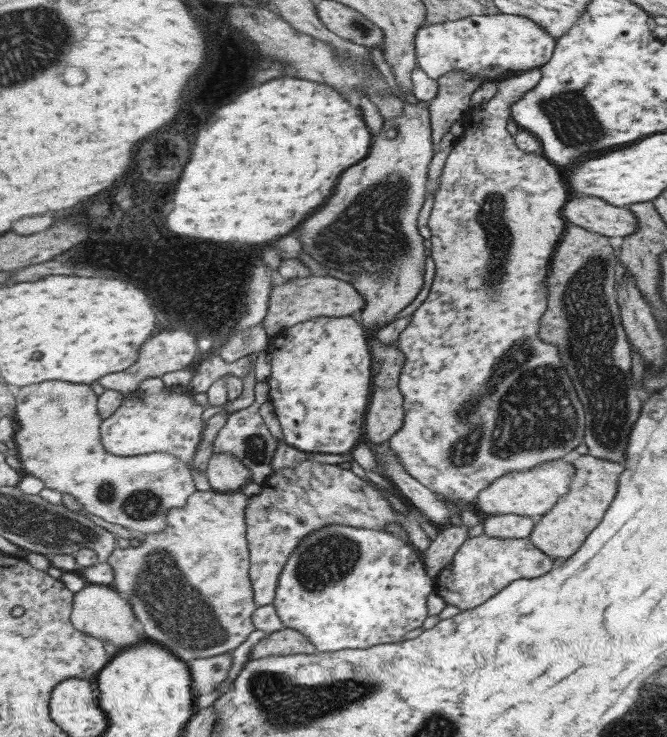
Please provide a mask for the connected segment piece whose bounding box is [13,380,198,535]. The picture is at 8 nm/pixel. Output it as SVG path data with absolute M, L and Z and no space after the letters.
M62 380L43 381L39 384L32 384L31 386L20 387L16 394L16 416L19 420L19 430L13 435L13 440L16 443L19 460L22 463L21 471L25 475L37 476L39 480L43 480L47 484L46 488L50 488L60 492L61 494L71 494L75 496L79 502L86 508L86 510L99 516L107 522L113 524L119 524L125 529L138 530L146 535L157 534L157 532L163 532L167 528L167 514L171 511L171 508L183 508L187 504L187 500L191 495L194 495L198 491L194 474L188 464L185 464L179 456L173 456L169 452L155 452L151 454L143 454L134 457L124 457L111 454L106 449L106 445L103 444L102 437L102 425L103 418L99 414L99 408L97 408L97 394L93 392L89 384L75 384L69 382L63 382Z

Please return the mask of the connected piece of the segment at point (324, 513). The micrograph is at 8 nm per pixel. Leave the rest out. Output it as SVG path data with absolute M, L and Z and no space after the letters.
M305 459L295 467L274 469L274 472L261 483L261 493L251 497L246 514L251 580L254 581L254 598L259 607L274 604L279 579L295 549L307 535L327 525L355 525L383 531L387 522L397 521L413 546L422 553L431 548L433 540L421 528L421 522L413 512L409 511L406 516L396 513L379 488L359 478L351 468L346 470L336 464Z

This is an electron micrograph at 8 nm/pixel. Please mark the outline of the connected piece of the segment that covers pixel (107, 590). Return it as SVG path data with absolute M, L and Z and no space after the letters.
M89 583L87 588L74 594L72 620L75 628L113 644L118 650L131 648L143 640L151 639L147 633L145 636L137 634L137 619L130 600L113 586Z

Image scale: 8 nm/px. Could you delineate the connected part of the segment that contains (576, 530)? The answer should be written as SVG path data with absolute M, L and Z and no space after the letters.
M573 455L571 463L577 467L577 472L572 482L569 494L561 500L546 514L537 519L537 523L530 539L534 545L538 545L543 552L555 558L556 563L570 559L579 552L581 543L587 534L599 524L607 507L615 496L617 478L623 470L623 465L614 463L599 457L585 455Z

